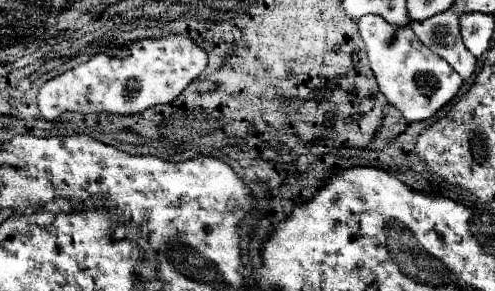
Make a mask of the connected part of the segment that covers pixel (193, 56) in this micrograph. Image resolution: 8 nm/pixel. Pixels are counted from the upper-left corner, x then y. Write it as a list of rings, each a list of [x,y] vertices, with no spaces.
[[[169,33],[155,39],[137,39],[129,45],[129,55],[111,57],[97,53],[87,63],[77,65],[49,79],[37,93],[37,105],[43,119],[57,119],[65,111],[79,113],[119,113],[135,115],[153,105],[173,101],[207,67],[207,53],[187,35]]]

